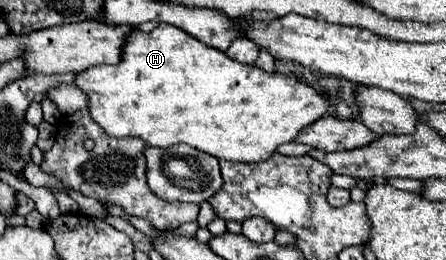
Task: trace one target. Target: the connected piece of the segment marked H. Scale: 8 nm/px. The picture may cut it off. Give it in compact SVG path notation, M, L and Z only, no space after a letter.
M161 23L149 33L133 29L125 41L117 65L89 67L81 71L75 81L75 87L89 97L89 113L93 115L93 121L111 137L137 135L147 145L161 149L175 143L187 143L217 159L259 163L269 159L275 153L275 147L291 143L303 127L329 111L327 97L321 97L309 85L295 81L291 75L269 75L255 65L231 61L225 53L207 47L173 25Z

